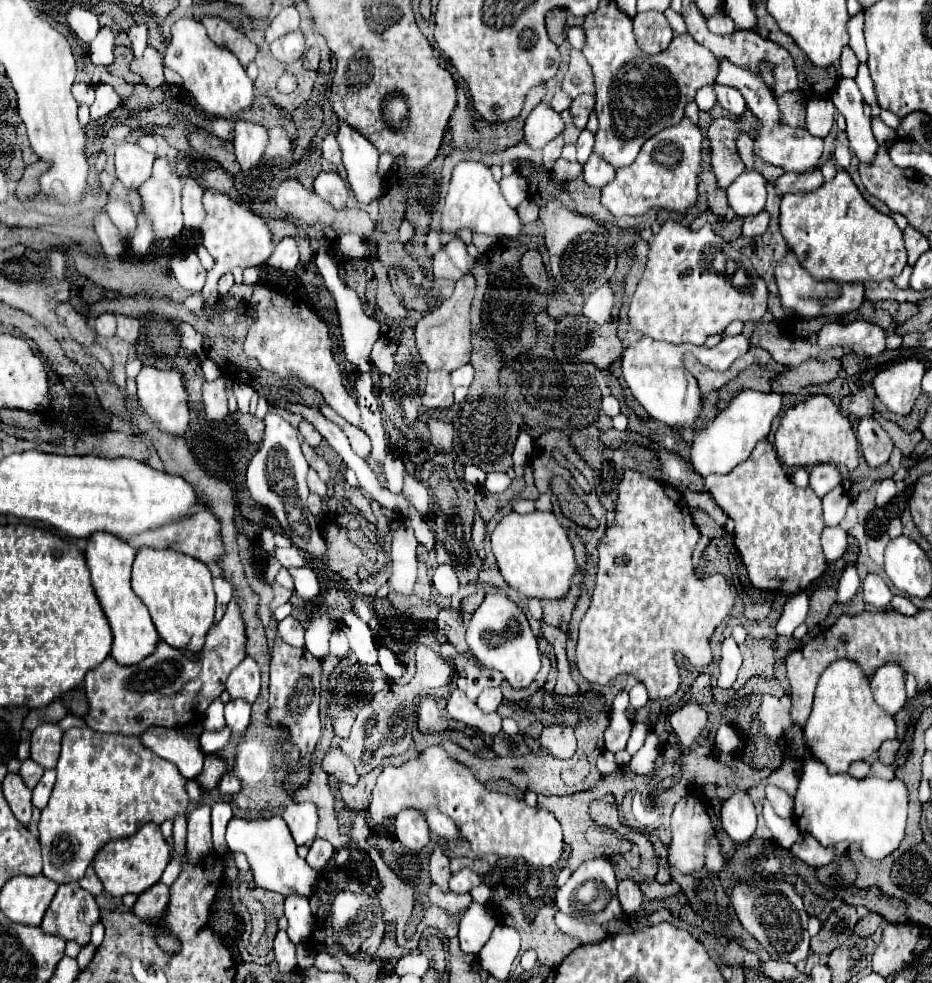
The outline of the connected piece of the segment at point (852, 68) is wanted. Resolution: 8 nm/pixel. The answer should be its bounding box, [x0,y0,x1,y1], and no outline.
[841,47,859,79]

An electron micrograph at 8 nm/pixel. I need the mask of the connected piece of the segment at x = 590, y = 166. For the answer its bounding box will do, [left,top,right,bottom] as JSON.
[583,153,615,189]

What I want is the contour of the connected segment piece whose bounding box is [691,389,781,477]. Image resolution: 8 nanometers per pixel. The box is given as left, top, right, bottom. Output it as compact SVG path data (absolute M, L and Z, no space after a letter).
M741 391L739 395L735 395L729 405L719 411L719 415L701 425L695 433L695 439L691 443L691 465L693 469L701 475L707 477L711 473L729 473L731 469L735 469L739 463L743 463L749 455L751 449L767 439L769 429L771 429L771 421L773 417L777 417L781 411L781 395L777 393L759 393L759 391Z

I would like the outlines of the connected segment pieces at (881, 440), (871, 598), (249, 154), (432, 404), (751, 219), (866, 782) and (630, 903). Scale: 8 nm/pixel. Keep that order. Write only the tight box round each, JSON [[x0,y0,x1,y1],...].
[[857,417,893,467],[863,573,893,609],[233,121,267,169],[423,371,453,409],[743,211,769,237],[793,757,909,859],[617,879,643,915]]

